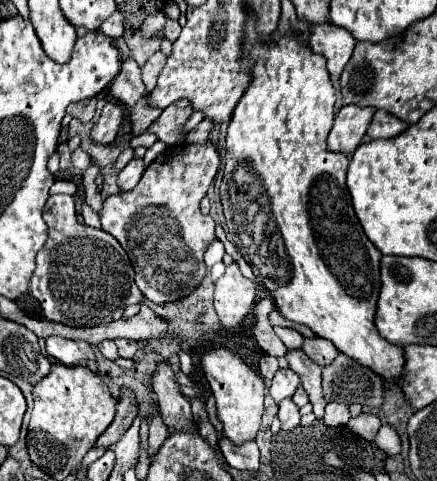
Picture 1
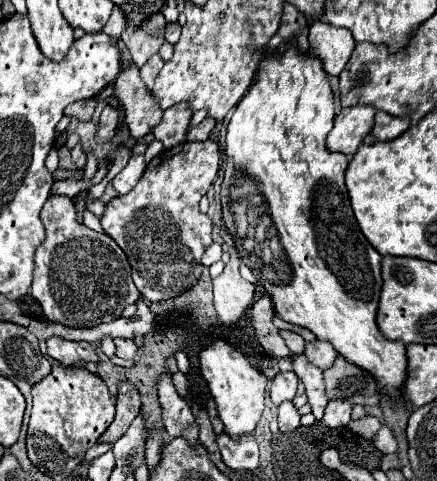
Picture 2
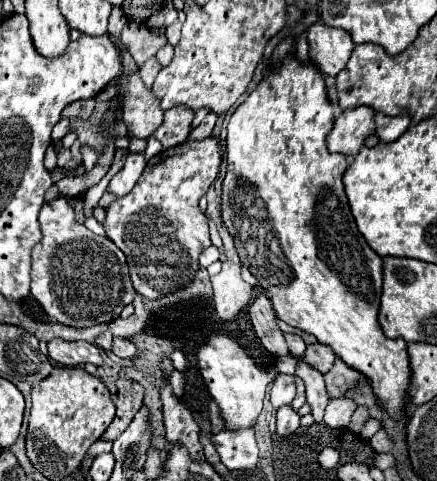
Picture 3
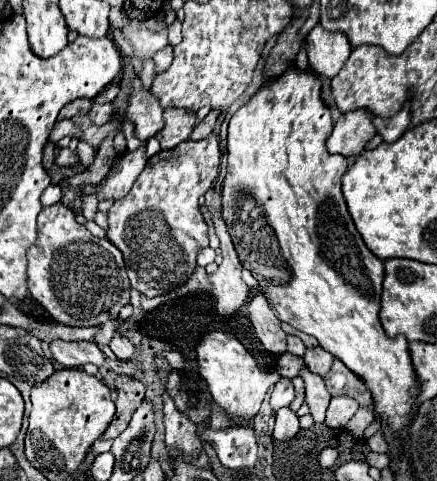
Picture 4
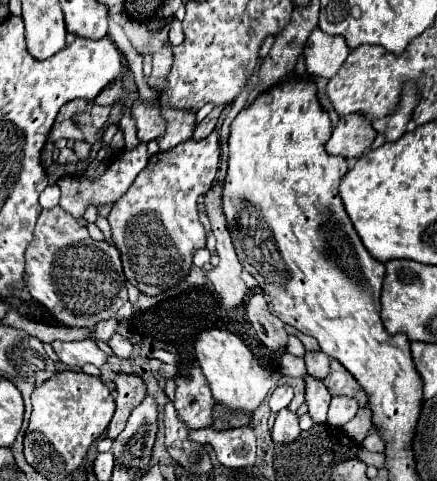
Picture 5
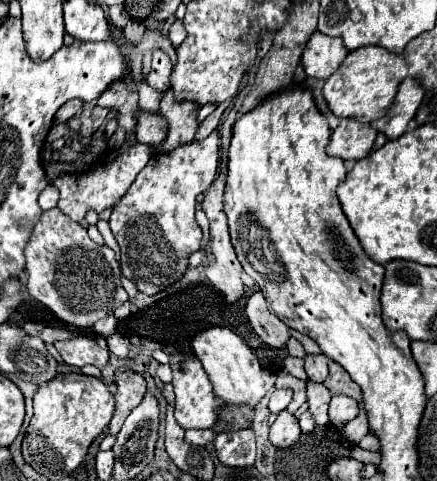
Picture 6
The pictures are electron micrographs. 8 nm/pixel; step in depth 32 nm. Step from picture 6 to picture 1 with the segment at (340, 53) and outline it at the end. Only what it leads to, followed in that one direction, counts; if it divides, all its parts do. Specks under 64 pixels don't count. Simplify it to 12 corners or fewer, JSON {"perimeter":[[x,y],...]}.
{"perimeter":[[334,24],[314,26],[312,50],[340,76],[352,56],[354,36]]}

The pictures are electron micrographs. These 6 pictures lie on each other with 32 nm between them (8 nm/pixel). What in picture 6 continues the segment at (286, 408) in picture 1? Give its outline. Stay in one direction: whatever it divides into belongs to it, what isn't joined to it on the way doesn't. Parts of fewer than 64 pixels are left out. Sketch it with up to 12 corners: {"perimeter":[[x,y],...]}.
{"perimeter":[[282,410],[270,428],[274,446],[292,446],[300,436],[298,418]]}

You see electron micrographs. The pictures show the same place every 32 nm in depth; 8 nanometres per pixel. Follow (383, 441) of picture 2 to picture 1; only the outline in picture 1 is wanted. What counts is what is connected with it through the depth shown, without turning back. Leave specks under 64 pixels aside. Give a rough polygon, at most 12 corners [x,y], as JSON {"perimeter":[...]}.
{"perimeter":[[382,426],[376,446],[388,456],[402,452],[402,442],[392,426]]}

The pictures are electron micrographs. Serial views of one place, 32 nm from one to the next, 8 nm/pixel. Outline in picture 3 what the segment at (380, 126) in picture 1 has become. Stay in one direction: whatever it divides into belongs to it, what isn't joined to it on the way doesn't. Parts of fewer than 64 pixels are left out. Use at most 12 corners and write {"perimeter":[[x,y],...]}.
{"perimeter":[[376,114],[376,136],[394,142],[410,126],[410,116]]}

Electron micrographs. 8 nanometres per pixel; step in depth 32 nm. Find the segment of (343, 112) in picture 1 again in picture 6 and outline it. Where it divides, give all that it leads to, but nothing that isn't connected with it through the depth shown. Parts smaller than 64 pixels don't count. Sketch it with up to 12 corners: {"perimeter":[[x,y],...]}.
{"perimeter":[[340,118],[326,152],[342,160],[364,158],[376,130]]}

